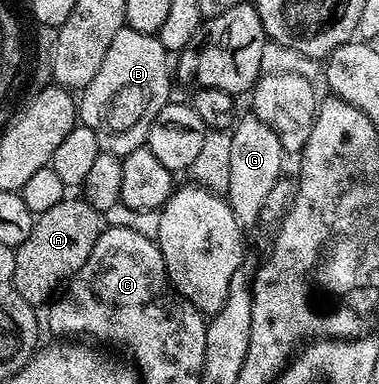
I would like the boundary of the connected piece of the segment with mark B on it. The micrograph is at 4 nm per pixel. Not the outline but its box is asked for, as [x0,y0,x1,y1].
[79,29,171,155]

